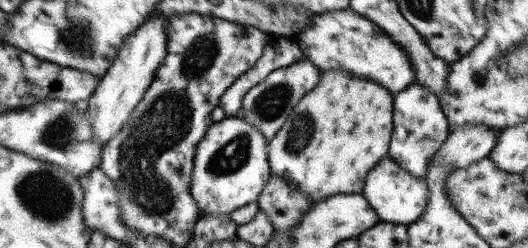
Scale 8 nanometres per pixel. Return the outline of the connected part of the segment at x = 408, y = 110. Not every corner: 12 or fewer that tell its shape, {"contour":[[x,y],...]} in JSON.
{"contour":[[416,80],[394,95],[389,158],[425,179],[451,128]]}

